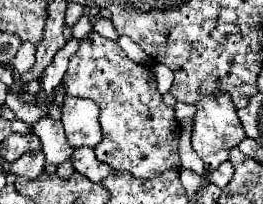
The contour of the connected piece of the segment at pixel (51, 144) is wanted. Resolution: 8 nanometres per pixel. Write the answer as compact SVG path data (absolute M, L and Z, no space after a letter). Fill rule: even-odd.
M42 117L34 127L32 133L42 141L42 151L46 155L46 163L60 165L62 161L70 159L72 151L70 145L66 145L66 135L60 121L52 121L50 117Z

